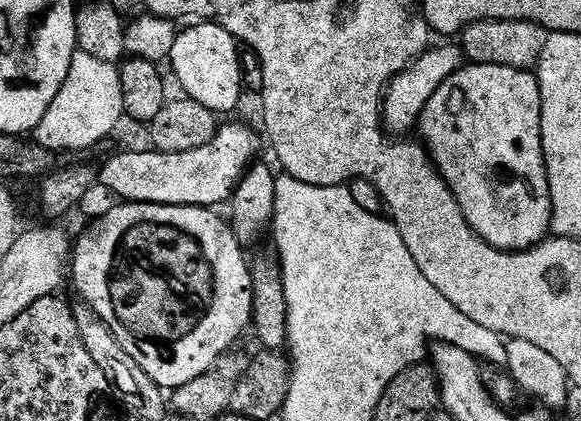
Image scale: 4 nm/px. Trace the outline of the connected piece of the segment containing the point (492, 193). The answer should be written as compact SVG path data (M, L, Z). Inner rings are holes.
M467 63L428 99L418 120L417 132L438 174L448 183L464 219L493 249L518 253L547 240L553 217L549 177L541 143L541 93L531 70Z

